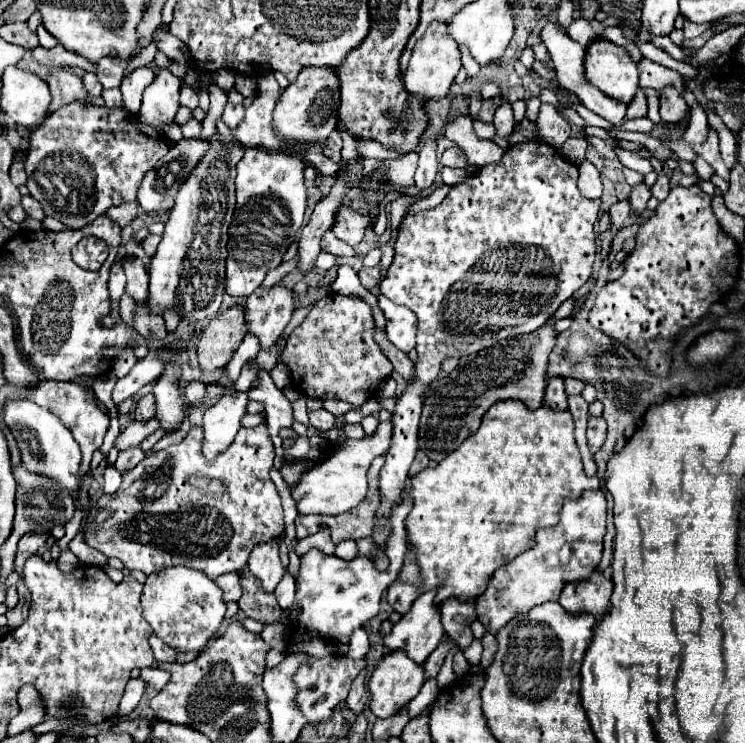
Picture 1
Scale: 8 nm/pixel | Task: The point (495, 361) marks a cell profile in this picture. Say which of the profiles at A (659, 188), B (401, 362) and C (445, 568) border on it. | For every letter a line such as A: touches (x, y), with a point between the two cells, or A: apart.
A: apart
B: apart
C: touches (483, 416)

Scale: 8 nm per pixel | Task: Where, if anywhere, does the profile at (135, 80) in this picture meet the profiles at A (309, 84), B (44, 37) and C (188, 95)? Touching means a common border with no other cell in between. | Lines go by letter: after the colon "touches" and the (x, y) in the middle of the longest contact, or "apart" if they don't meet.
A: apart
B: apart
C: apart

